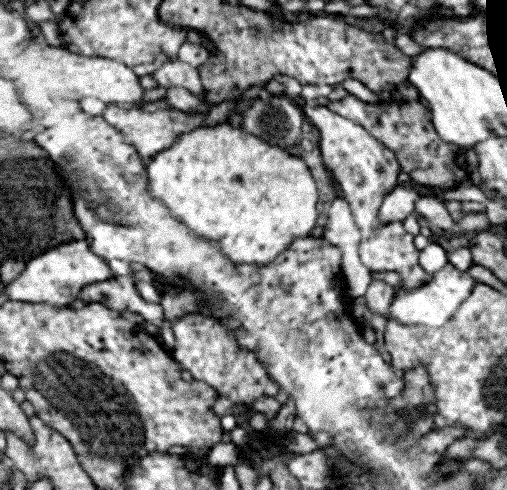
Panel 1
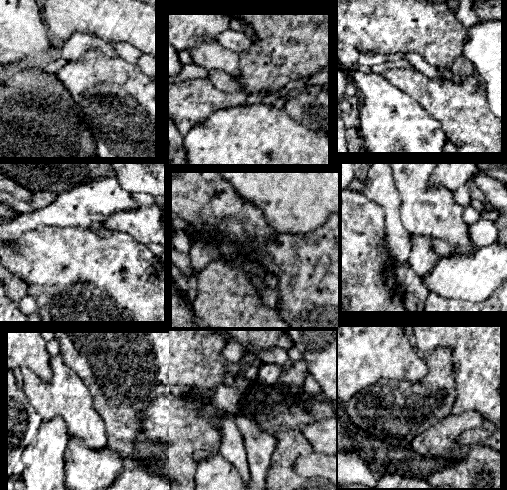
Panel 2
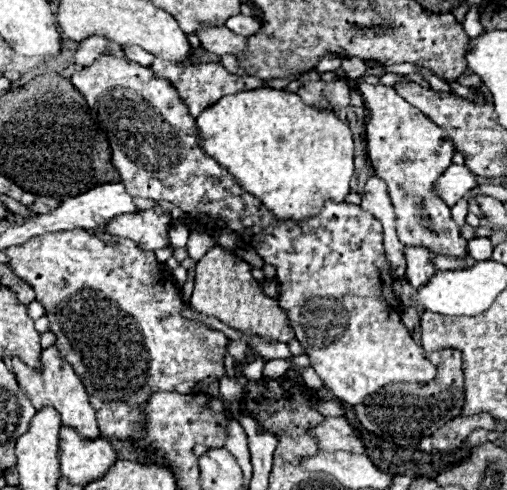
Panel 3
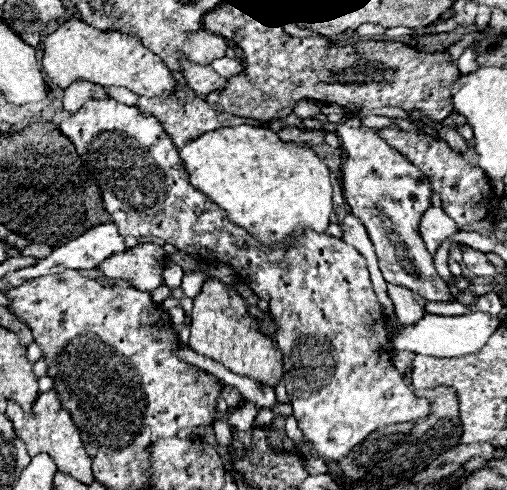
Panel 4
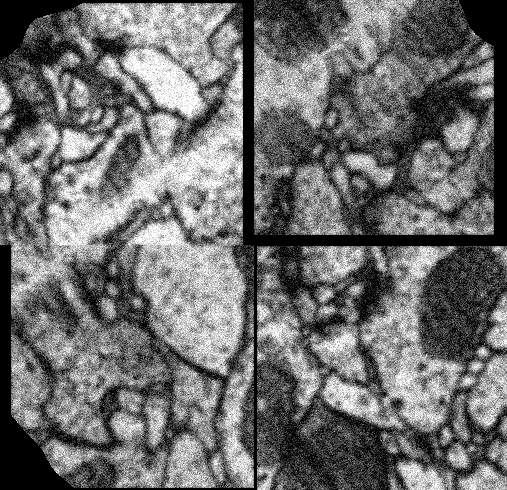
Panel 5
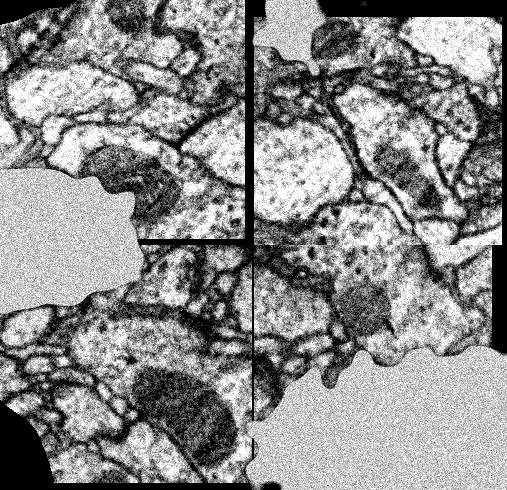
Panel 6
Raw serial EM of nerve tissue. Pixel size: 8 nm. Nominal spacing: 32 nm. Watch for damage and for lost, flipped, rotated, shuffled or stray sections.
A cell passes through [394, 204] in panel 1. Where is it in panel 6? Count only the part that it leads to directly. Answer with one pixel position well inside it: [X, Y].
[451, 151]

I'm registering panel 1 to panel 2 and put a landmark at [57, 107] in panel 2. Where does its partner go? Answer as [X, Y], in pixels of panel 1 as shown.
[36, 166]

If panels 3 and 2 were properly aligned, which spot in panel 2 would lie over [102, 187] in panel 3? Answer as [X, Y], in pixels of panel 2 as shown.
[96, 181]

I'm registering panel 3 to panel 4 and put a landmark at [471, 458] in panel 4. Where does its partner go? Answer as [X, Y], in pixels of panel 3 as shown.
[474, 429]

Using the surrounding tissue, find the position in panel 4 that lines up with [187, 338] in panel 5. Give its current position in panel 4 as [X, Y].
[231, 143]

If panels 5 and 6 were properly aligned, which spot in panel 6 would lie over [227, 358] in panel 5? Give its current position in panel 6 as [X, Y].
[198, 157]

